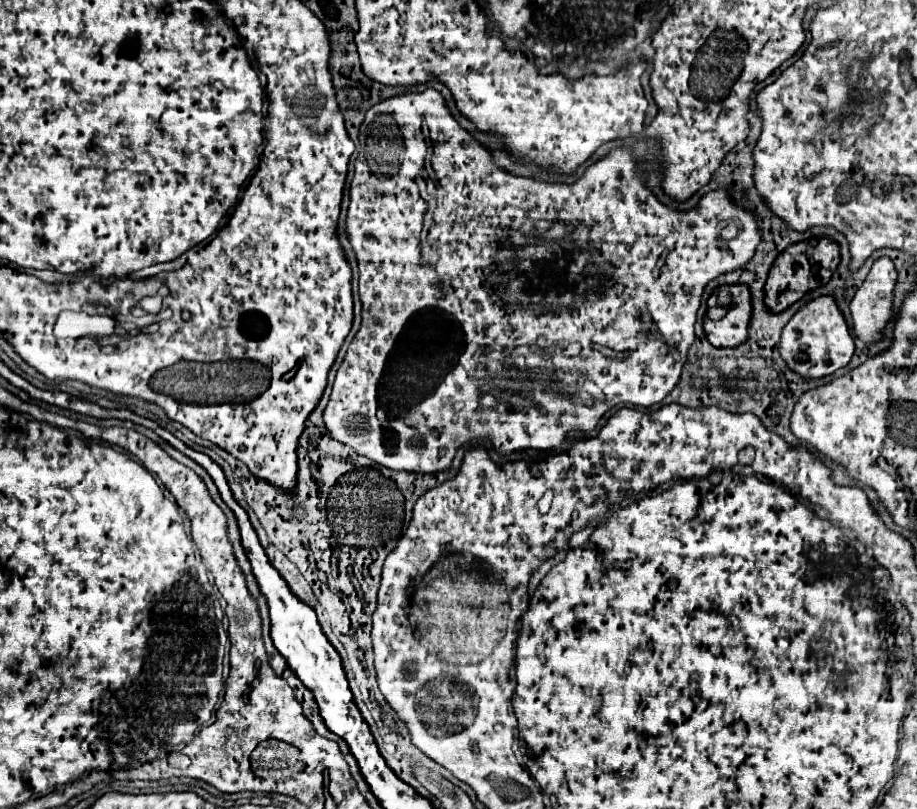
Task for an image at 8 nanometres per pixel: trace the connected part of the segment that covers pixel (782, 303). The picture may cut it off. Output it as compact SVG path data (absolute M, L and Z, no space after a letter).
M804 240L798 244L792 244L790 248L786 248L776 262L770 268L768 280L766 280L766 306L772 312L782 312L786 310L790 304L794 304L796 300L800 300L808 290L814 290L822 284L826 284L830 280L830 276L834 274L834 270L840 264L840 244L832 242L832 240L816 240L816 244Z

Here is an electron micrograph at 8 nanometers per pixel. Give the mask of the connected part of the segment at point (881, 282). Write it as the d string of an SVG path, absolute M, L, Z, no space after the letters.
M882 256L878 260L874 260L866 280L862 282L862 286L856 290L852 302L850 302L850 310L852 310L852 320L854 320L854 334L864 340L866 344L878 342L880 340L880 332L886 326L886 322L892 318L892 290L894 290L894 282L896 282L896 270L890 258Z

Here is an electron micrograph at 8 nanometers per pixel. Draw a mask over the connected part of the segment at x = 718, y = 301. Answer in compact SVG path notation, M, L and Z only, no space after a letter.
M746 284L720 286L708 298L708 306L726 308L726 316L718 322L704 318L706 338L718 348L734 348L746 342L750 318L752 318L752 298Z

